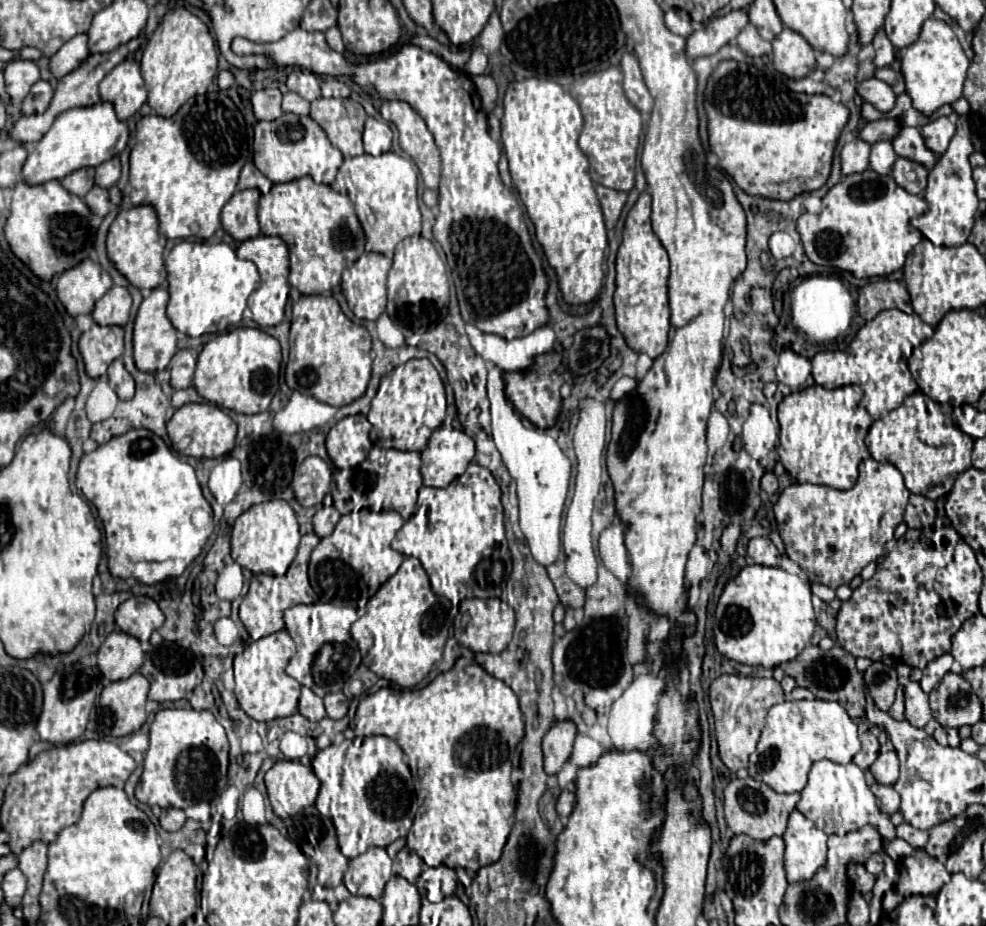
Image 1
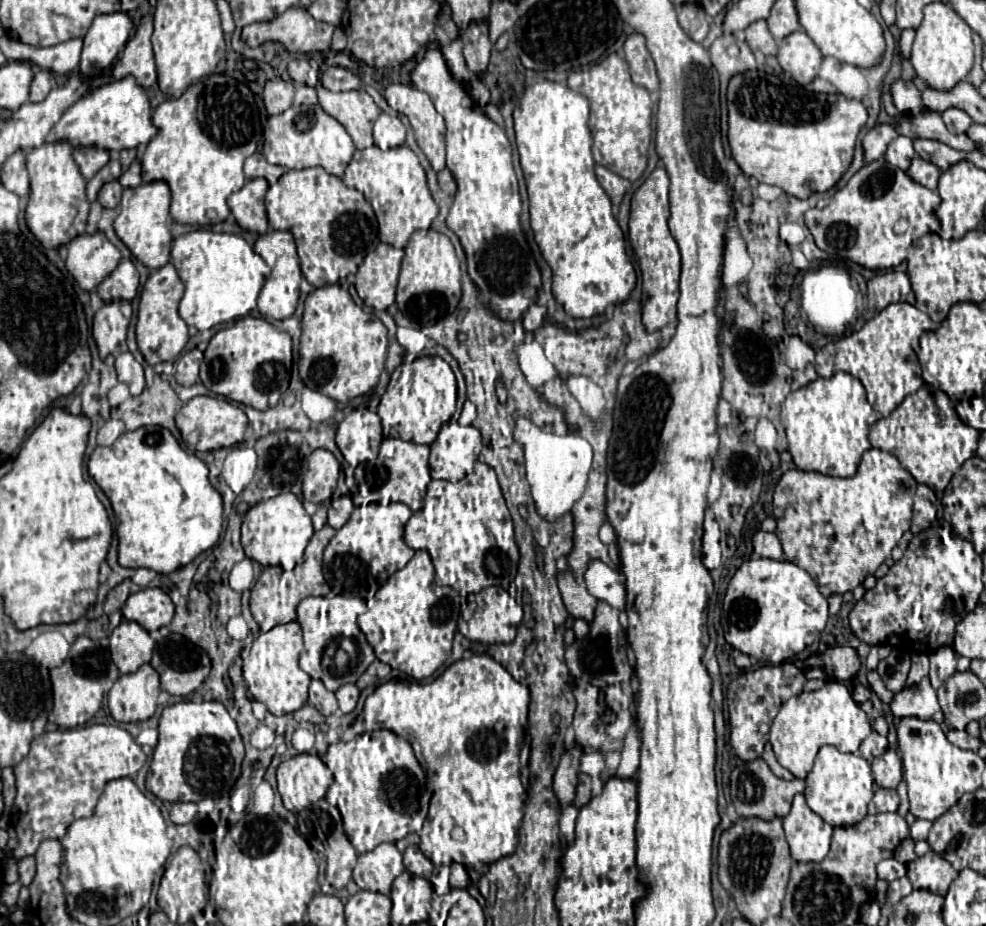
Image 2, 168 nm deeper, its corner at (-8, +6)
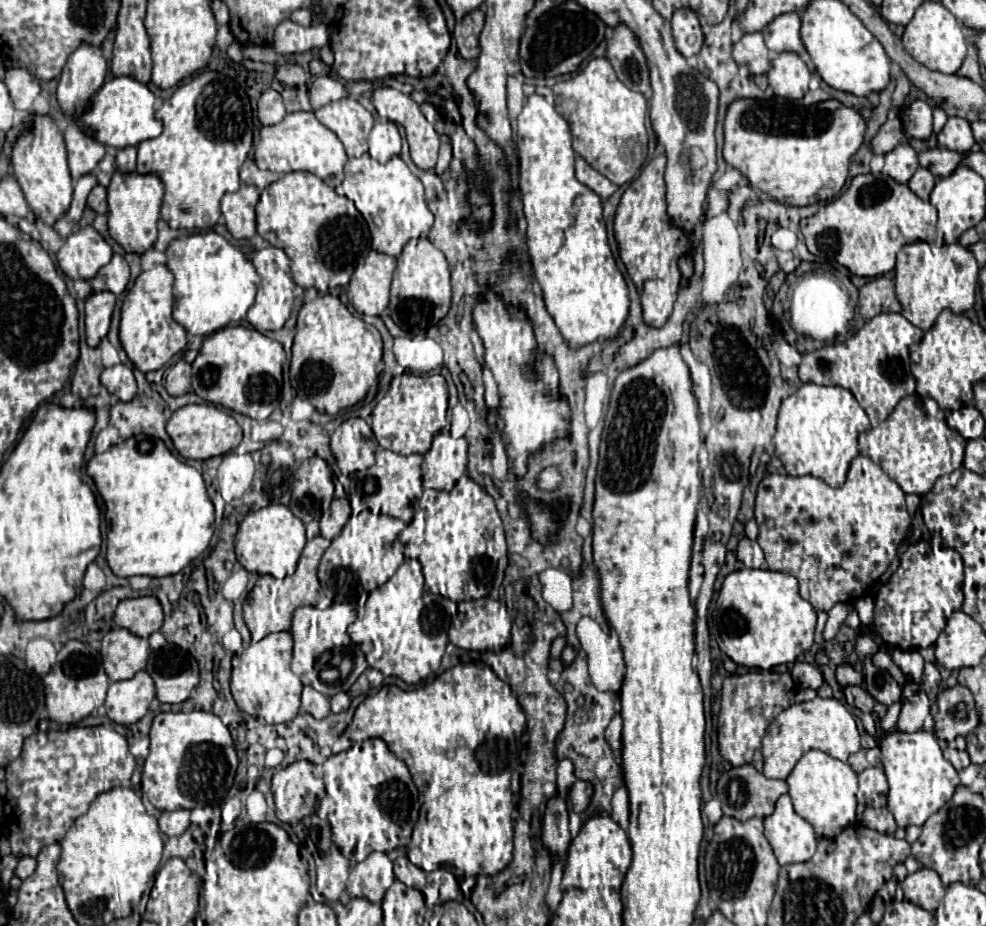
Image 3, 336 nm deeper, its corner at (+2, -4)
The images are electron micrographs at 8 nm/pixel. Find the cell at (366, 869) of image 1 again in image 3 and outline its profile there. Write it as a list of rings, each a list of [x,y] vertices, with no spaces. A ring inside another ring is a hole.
[[[372,852],[366,860],[350,865],[350,878],[346,888],[350,898],[366,898],[374,904],[380,904],[384,892],[394,882],[392,860],[384,852]]]

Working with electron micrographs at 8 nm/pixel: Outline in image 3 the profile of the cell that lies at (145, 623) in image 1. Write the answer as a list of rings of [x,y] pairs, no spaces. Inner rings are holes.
[[[154,596],[122,600],[113,616],[113,622],[120,628],[126,628],[142,638],[148,638],[152,632],[158,632],[162,620],[164,620],[162,606]]]

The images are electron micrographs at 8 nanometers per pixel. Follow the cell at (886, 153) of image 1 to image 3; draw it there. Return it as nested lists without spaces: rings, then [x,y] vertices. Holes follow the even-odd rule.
[[[900,144],[898,148],[894,148],[884,156],[882,174],[898,180],[900,184],[906,184],[916,170],[918,170],[916,150],[908,144]]]

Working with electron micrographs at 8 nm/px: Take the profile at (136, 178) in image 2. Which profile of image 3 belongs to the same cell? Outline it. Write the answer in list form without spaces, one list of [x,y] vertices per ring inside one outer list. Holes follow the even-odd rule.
[[[130,146],[130,148],[124,148],[124,150],[118,150],[116,152],[116,166],[122,174],[128,174],[128,172],[134,172],[136,170],[136,148]]]

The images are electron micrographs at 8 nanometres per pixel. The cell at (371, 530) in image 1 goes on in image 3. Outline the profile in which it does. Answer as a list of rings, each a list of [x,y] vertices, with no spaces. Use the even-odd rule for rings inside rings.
[[[365,509],[358,516],[350,516],[340,536],[336,536],[330,548],[324,552],[318,566],[318,580],[324,594],[332,602],[348,602],[360,606],[364,598],[384,584],[404,562],[404,548],[398,542],[398,532],[402,532],[406,524],[398,518],[390,518],[386,514],[372,514]]]

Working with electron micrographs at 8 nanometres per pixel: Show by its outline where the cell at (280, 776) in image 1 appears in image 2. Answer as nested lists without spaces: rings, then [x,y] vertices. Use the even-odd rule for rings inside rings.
[[[298,754],[284,760],[276,776],[282,802],[294,814],[324,798],[332,784],[332,772],[316,754]]]

